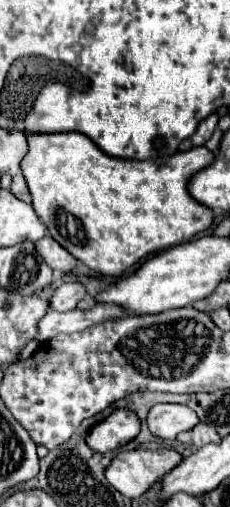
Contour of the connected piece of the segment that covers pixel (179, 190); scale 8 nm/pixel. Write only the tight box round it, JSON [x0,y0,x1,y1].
[20,131,214,277]

